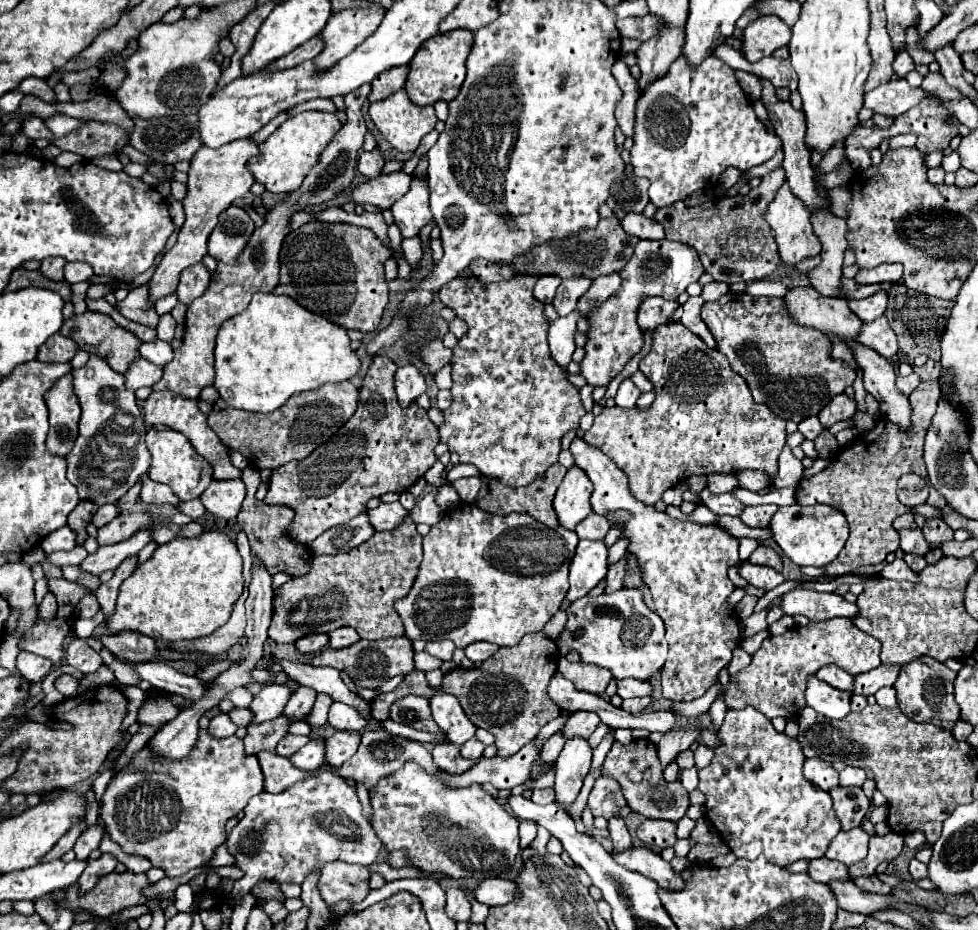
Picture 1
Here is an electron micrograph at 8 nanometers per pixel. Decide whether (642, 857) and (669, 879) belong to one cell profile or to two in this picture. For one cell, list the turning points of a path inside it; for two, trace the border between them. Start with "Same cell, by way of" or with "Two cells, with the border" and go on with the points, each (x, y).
Same cell, by way of (655, 866)

